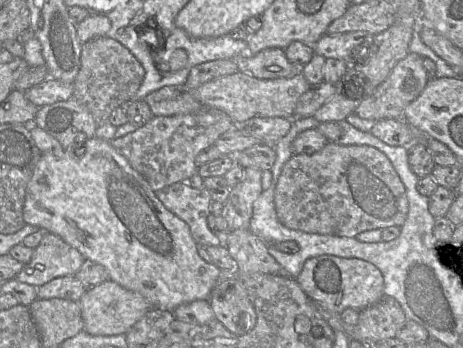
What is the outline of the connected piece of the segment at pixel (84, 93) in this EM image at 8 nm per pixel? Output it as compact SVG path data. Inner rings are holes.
M100 36L82 43L81 66L73 83L73 98L92 114L97 127L109 121L112 111L125 105L139 90L145 69L137 58L117 40Z

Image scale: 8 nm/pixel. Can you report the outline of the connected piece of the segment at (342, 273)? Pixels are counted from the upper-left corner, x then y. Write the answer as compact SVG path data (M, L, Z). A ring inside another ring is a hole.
M334 255L309 258L296 281L316 305L340 315L347 308L360 311L377 303L385 296L381 271L374 264L358 258Z

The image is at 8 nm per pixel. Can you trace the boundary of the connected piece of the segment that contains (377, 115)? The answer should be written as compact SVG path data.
M409 53L395 64L386 79L375 88L371 95L361 100L354 114L362 119L373 121L388 118L402 119L405 107L422 93L429 79L423 66L423 57L416 53Z

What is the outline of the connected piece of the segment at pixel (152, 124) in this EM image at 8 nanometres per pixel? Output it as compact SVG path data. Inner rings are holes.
M203 106L191 114L154 116L134 132L111 141L112 146L122 154L131 167L140 173L154 192L177 182L187 181L198 172L196 157L226 131L236 125L224 111Z

